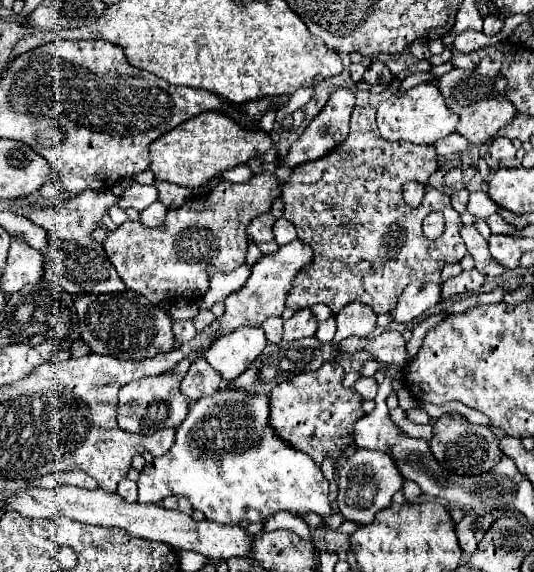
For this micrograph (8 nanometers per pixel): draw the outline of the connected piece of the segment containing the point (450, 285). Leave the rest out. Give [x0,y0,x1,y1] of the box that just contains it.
[440,268,484,300]

